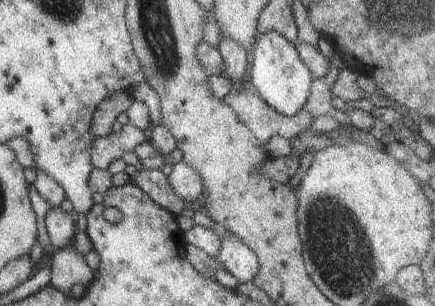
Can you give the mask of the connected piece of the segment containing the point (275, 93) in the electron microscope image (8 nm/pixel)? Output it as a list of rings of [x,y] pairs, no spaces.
[[[268,31],[255,43],[252,59],[250,83],[254,85],[256,93],[280,115],[286,117],[298,115],[310,95],[314,77],[304,65],[304,61],[300,59],[296,46],[288,43],[280,33]]]

